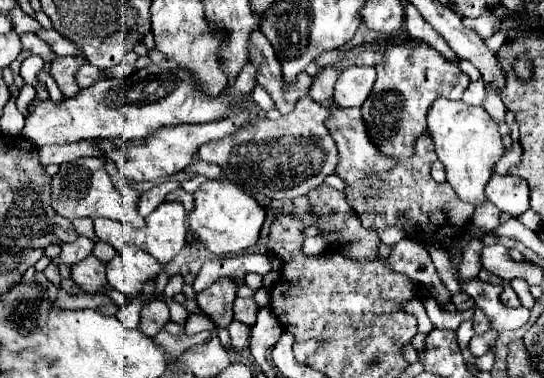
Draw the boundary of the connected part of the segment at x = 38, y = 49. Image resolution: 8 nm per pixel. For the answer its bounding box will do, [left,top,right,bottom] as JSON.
[20,32,56,62]

